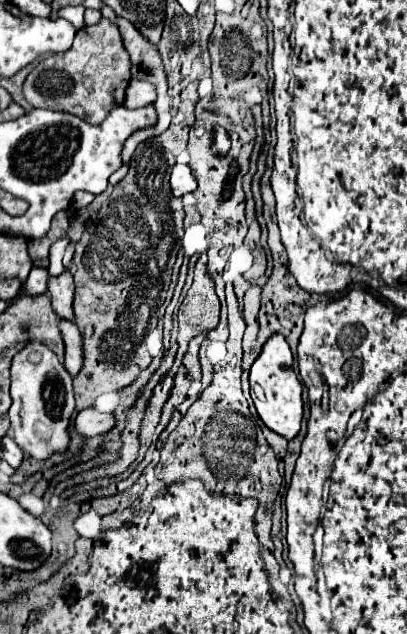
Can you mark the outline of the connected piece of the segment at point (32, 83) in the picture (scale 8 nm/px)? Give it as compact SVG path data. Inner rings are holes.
M102 17L100 23L90 25L90 27L86 25L84 29L80 29L76 33L76 39L74 39L74 45L70 51L56 53L50 59L40 61L36 65L36 69L24 81L24 97L34 107L72 113L72 115L78 115L80 119L88 121L90 125L100 125L112 109L116 109L124 103L124 91L126 91L128 83L130 83L130 61L126 57L126 51L120 45L118 27L110 19Z

